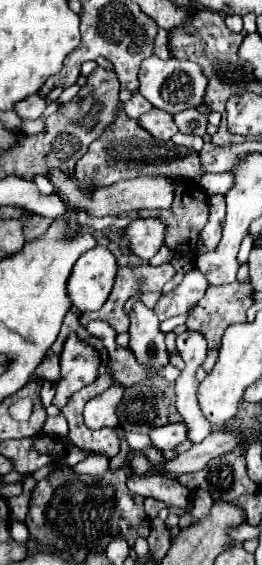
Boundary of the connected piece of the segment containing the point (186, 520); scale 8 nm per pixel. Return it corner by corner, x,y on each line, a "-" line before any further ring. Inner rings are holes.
130,477
128,489
132,493
138,493
142,497
152,497
158,501
164,501
168,507
182,509
184,515
180,518
178,527
184,529
191,525
192,515
190,513
190,489
184,489
176,479
166,477

